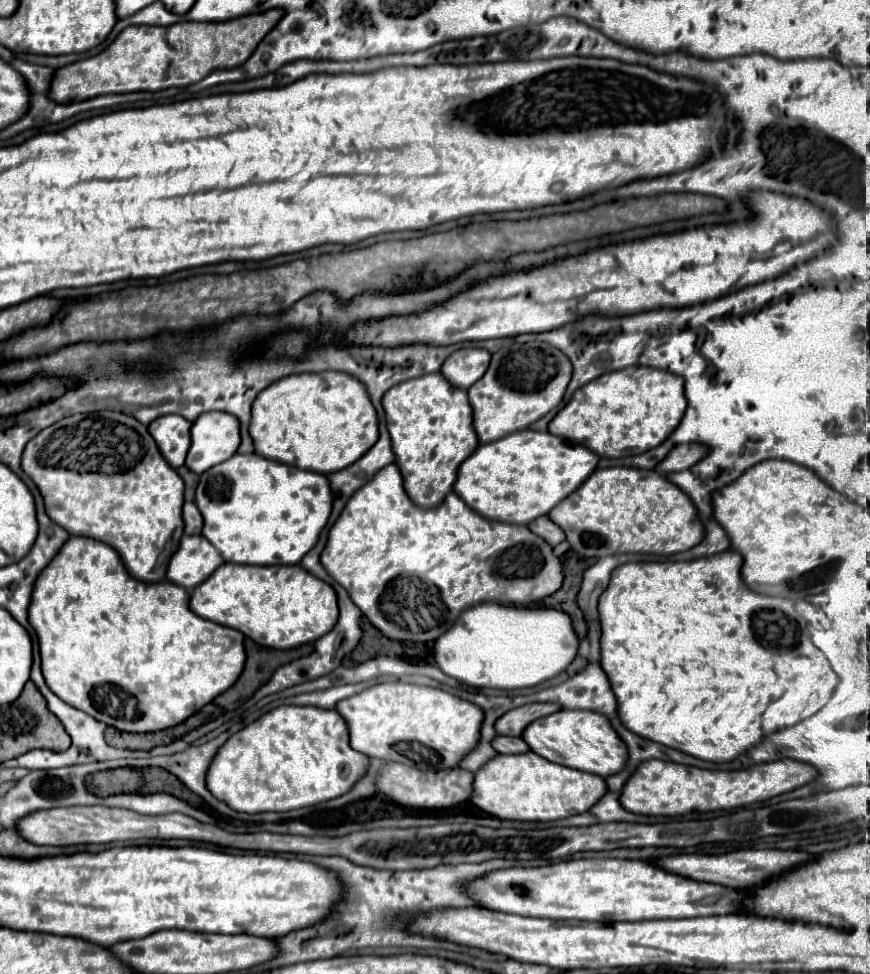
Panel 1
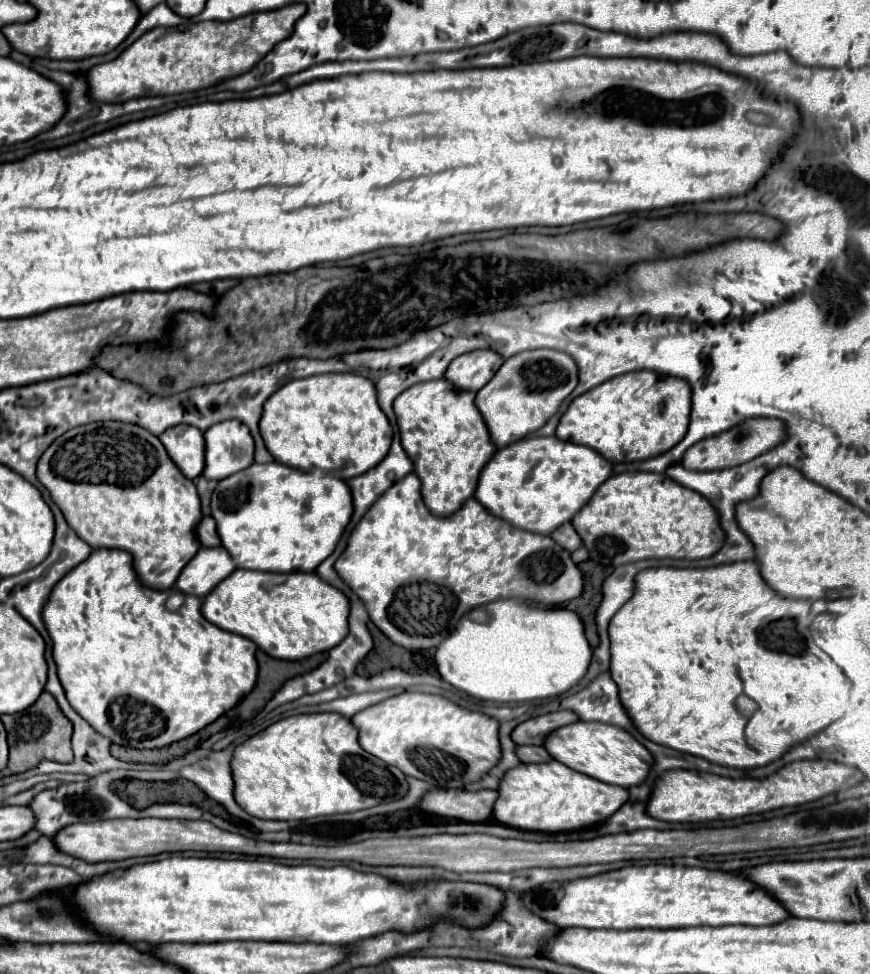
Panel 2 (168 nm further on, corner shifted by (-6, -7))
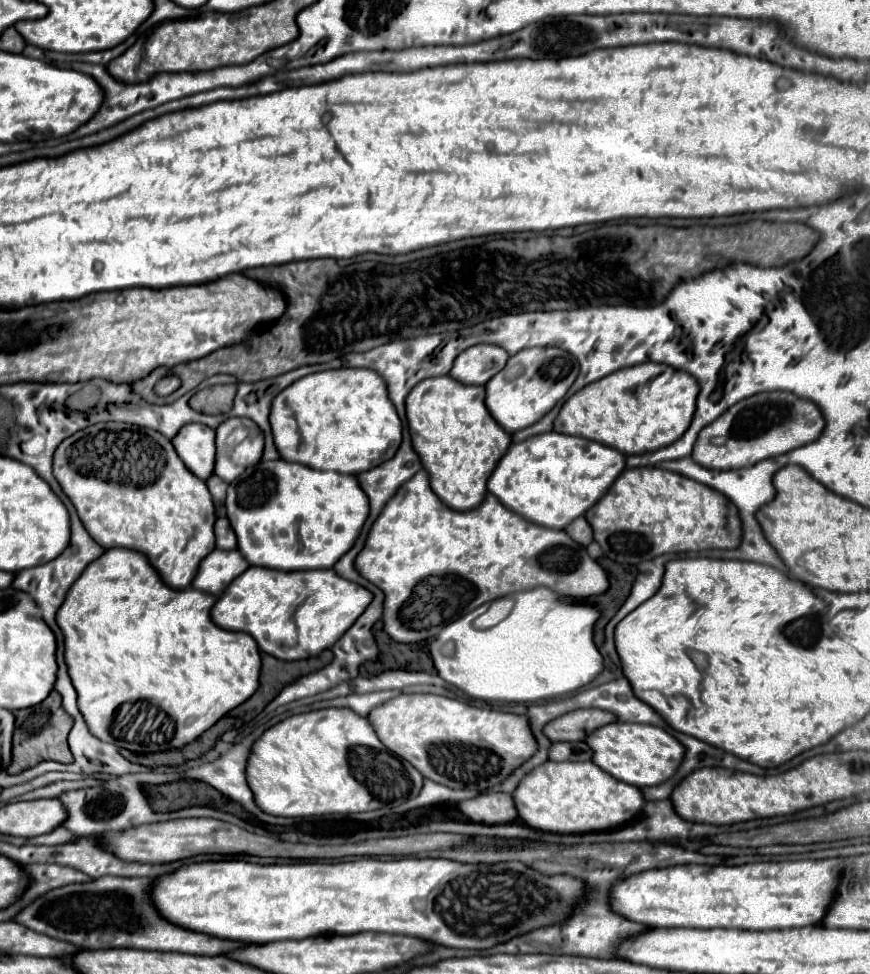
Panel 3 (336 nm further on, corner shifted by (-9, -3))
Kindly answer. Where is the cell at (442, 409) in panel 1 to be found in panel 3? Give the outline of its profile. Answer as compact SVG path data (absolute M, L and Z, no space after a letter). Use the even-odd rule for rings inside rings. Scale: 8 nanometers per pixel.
M449 375L431 377L431 379L423 379L421 383L415 385L415 389L411 389L411 393L405 399L405 405L407 405L407 423L409 423L413 449L417 451L423 469L429 473L429 483L433 493L447 507L457 511L469 511L477 507L487 493L485 485L491 471L495 469L497 461L511 445L511 435L497 425L497 421L491 417L491 413L485 407L485 389L475 385L463 385Z

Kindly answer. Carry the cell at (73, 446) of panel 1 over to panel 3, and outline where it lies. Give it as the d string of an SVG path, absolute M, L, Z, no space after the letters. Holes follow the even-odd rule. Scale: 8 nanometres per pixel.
M117 421L89 425L59 443L53 455L53 475L77 509L85 529L99 545L105 549L127 547L145 553L151 567L173 589L187 587L195 577L201 559L215 549L215 507L211 493L205 481L183 465L171 441L159 431Z

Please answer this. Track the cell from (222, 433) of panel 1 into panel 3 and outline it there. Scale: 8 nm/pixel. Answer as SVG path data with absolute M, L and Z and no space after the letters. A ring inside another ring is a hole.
M229 417L217 427L215 445L215 475L231 483L261 459L263 433L251 419Z

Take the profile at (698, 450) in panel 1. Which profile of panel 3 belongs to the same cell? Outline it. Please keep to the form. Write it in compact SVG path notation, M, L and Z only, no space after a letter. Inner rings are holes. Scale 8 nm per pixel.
M787 391L759 393L739 401L739 405L733 405L719 421L707 425L699 433L691 457L707 469L741 469L807 445L811 439L819 437L823 425L825 421L813 403Z

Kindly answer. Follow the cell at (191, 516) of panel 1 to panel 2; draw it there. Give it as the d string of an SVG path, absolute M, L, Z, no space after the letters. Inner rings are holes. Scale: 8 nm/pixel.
M204 517L198 527L198 537L202 547L220 547L220 537L216 531L216 521L212 517Z

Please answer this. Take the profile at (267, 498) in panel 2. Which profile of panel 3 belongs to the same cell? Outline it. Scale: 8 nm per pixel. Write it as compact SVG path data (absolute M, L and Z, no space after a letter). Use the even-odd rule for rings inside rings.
M275 459L259 461L233 483L229 483L225 509L227 519L237 535L237 549L251 565L281 571L305 571L331 569L331 565L335 565L335 561L351 549L367 519L369 499L363 489L359 489L359 481L353 475L317 471L299 463Z

